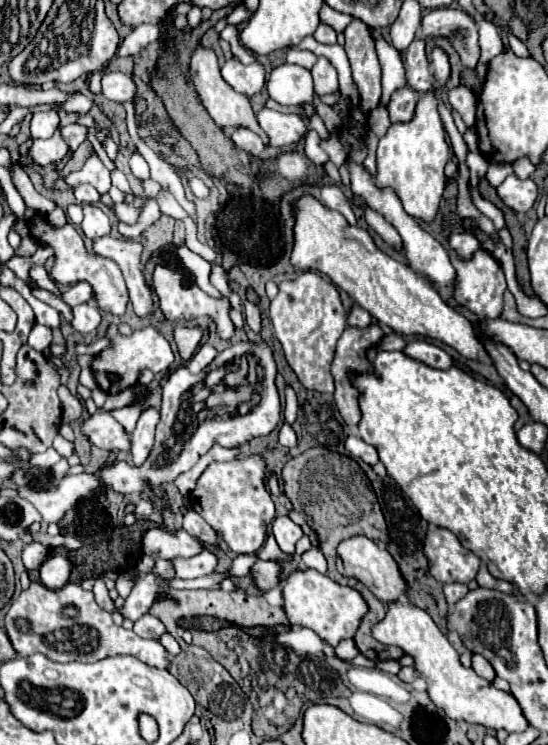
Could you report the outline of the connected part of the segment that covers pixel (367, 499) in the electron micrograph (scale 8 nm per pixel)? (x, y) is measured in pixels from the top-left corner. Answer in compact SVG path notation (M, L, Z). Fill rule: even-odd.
M322 446L310 448L300 456L288 460L288 464L282 470L282 480L284 480L284 494L288 496L292 506L298 510L300 502L308 526L318 532L320 548L328 560L328 576L334 582L344 584L344 576L338 574L336 570L336 546L344 538L364 534L378 544L384 544L388 540L386 520L378 506L376 494L370 482L366 482L368 478L362 472L362 468L354 464L350 456L342 456ZM368 504L372 504L370 514L368 514Z

